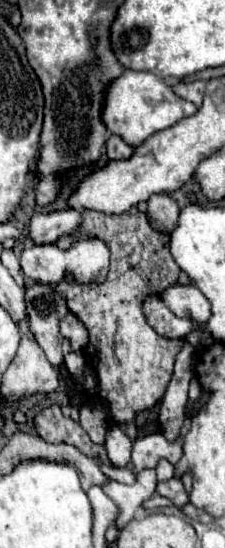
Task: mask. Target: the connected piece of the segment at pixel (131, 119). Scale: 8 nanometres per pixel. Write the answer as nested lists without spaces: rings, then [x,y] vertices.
[[[126,69],[110,87],[110,95],[106,97],[106,107],[102,117],[106,119],[106,129],[114,135],[120,135],[128,145],[138,147],[150,135],[168,129],[170,125],[178,123],[180,119],[194,115],[196,105],[178,97],[166,81],[156,77],[150,71],[132,71]]]

